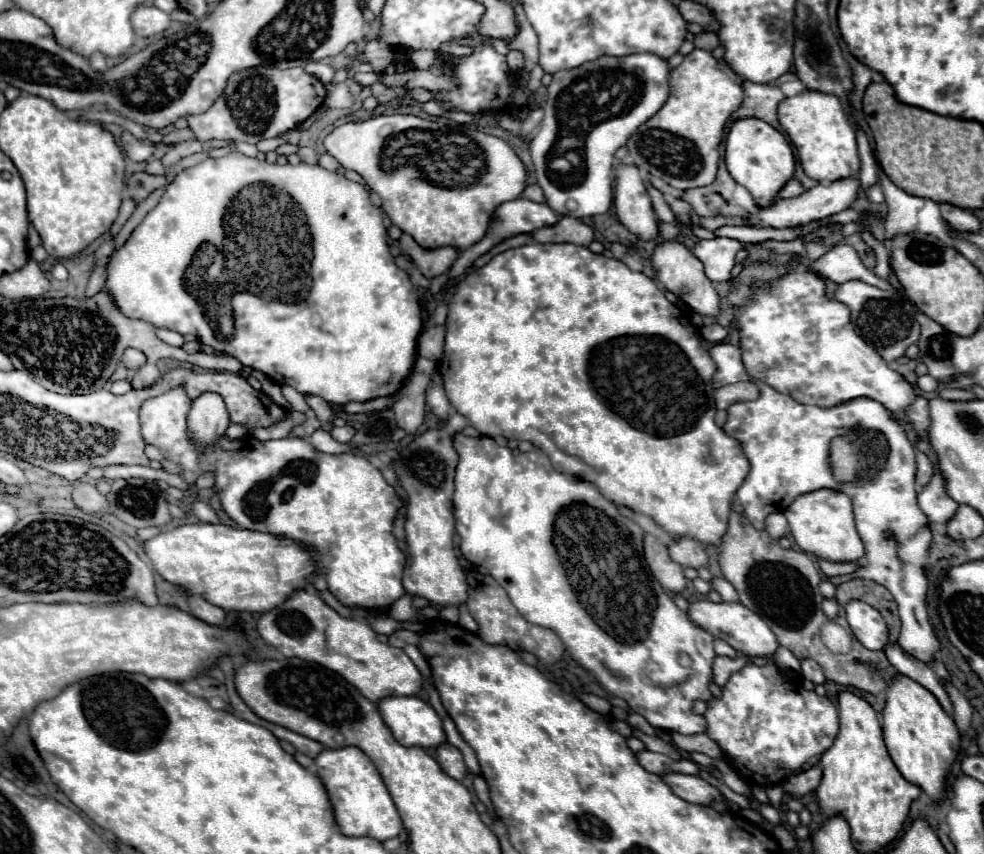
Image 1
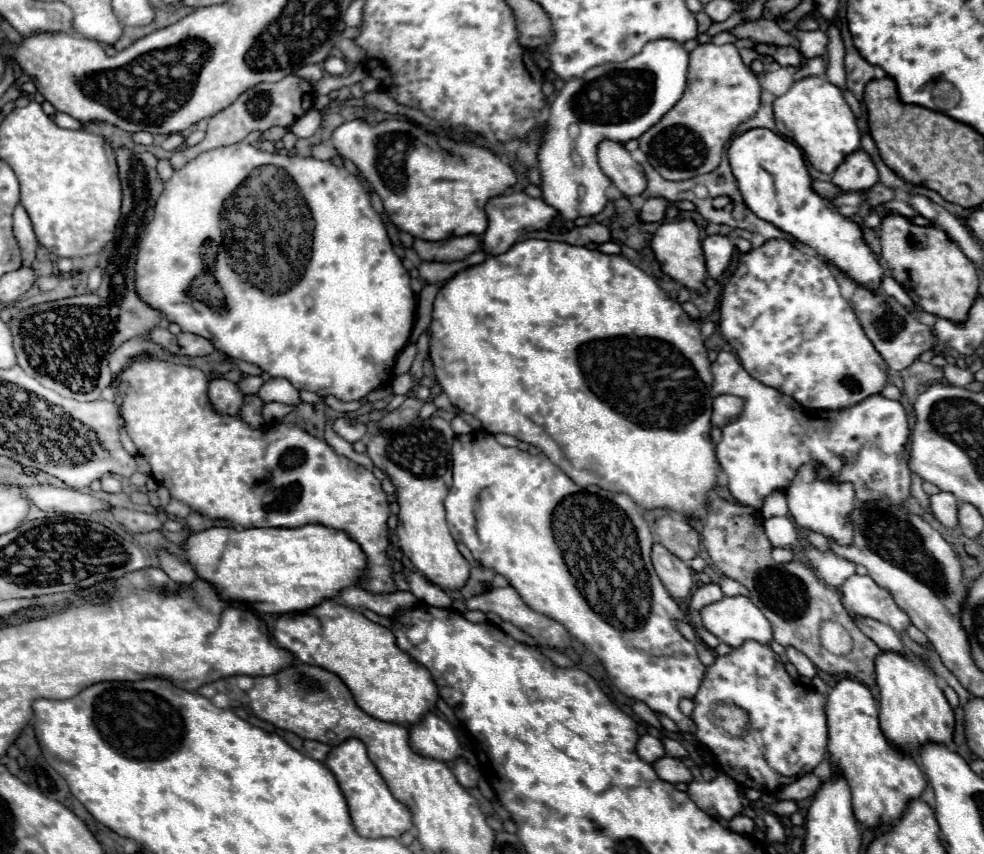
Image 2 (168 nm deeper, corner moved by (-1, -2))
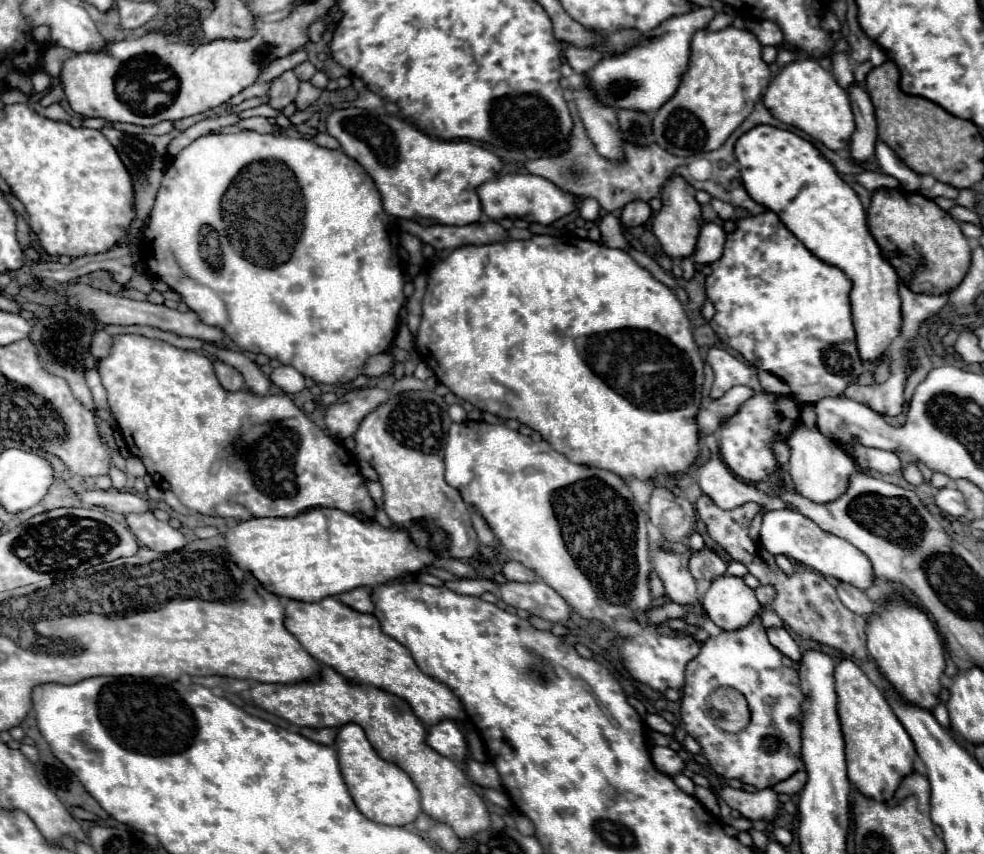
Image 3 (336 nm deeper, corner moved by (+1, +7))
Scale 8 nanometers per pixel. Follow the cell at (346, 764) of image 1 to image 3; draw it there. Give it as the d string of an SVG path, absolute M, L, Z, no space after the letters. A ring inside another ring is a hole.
M348 723L338 731L336 753L342 777L348 785L348 791L358 807L358 811L376 823L382 825L410 825L420 815L420 793L410 777L396 765L380 759L372 745L368 743L362 727Z

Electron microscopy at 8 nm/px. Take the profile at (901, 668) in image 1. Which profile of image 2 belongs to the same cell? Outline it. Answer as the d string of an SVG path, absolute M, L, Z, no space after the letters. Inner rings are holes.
M858 616L856 618L856 626L868 636L872 638L880 650L892 650L892 652L904 652L904 644L900 640L900 636L888 626L882 624L874 618L866 618L866 616Z

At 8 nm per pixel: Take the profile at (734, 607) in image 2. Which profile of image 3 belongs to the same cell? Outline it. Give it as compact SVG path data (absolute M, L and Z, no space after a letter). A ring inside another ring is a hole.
M732 575L716 577L702 601L704 613L724 631L736 631L750 625L760 611L754 591Z

